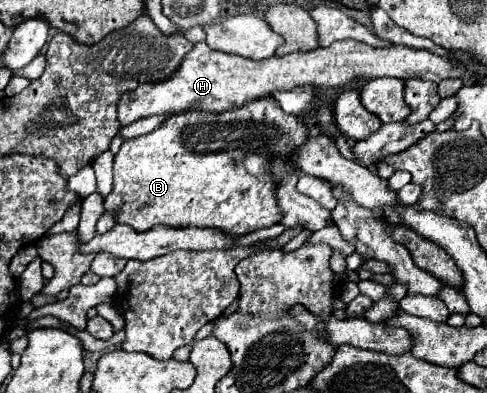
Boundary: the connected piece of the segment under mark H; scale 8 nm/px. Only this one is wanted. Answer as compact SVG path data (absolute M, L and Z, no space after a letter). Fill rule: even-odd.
M339 40L331 46L315 48L309 52L291 52L285 56L271 56L265 60L241 58L225 52L211 50L205 42L197 42L193 50L185 56L179 70L165 82L143 84L133 92L127 92L119 102L119 122L127 126L149 114L169 114L185 110L207 110L225 112L237 108L249 100L269 96L273 90L287 90L295 86L315 84L325 88L345 86L353 80L371 80L379 76L393 78L421 78L431 82L441 82L445 78L463 78L467 68L463 62L451 62L445 56L437 56L429 50L419 50L411 46L385 46L373 48L357 40Z

